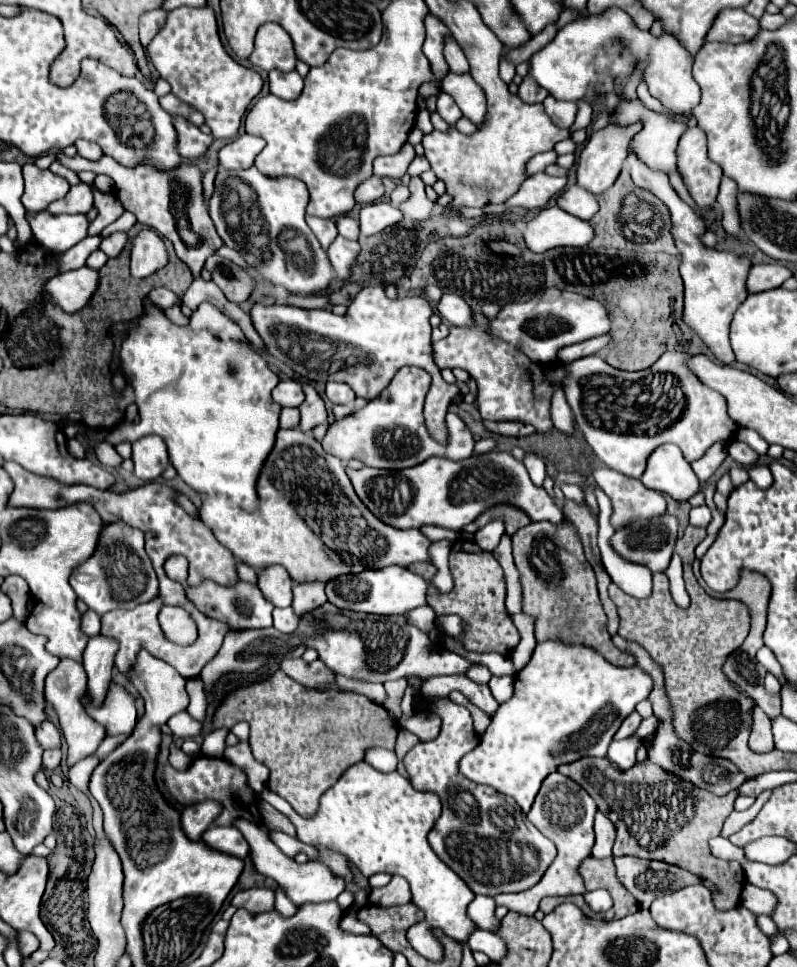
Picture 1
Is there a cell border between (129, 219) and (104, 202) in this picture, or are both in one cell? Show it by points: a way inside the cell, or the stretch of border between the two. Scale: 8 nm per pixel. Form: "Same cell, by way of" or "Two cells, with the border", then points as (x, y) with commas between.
Two cells, with the border (100, 236), (100, 233), (108, 225), (110, 225), (110, 223), (114, 223), (116, 219), (119, 219), (125, 210)

